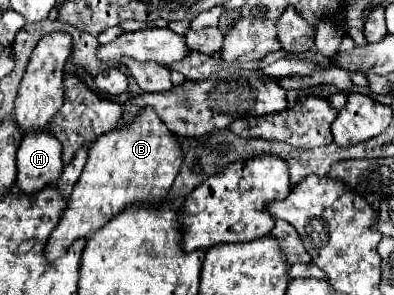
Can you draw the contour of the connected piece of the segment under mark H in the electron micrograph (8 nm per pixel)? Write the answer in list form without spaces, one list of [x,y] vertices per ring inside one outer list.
[[[33,132],[33,136],[23,136],[23,142],[17,150],[17,184],[21,192],[33,194],[47,184],[53,184],[63,170],[61,160],[61,142],[51,132]]]

